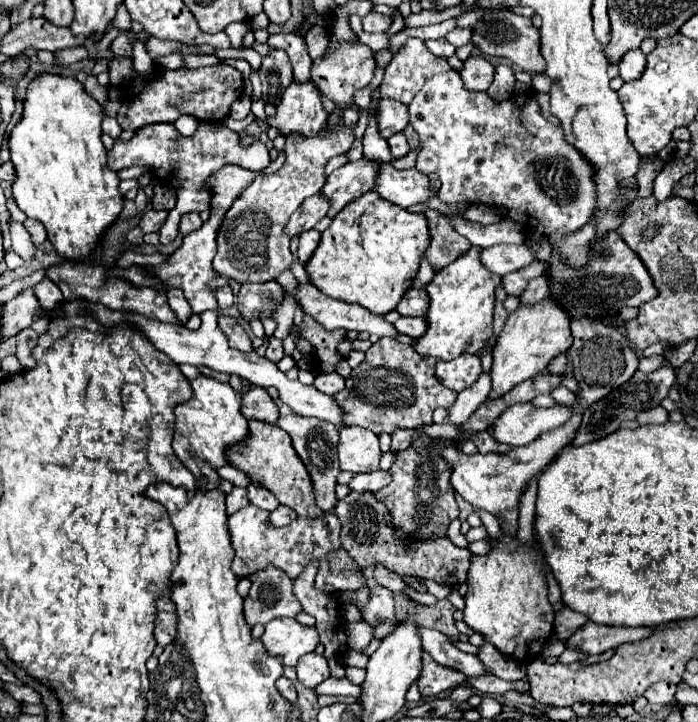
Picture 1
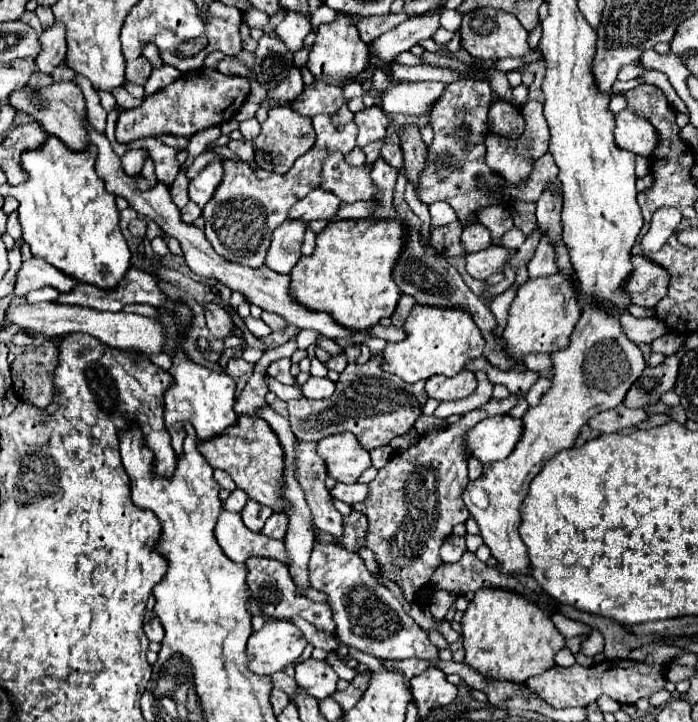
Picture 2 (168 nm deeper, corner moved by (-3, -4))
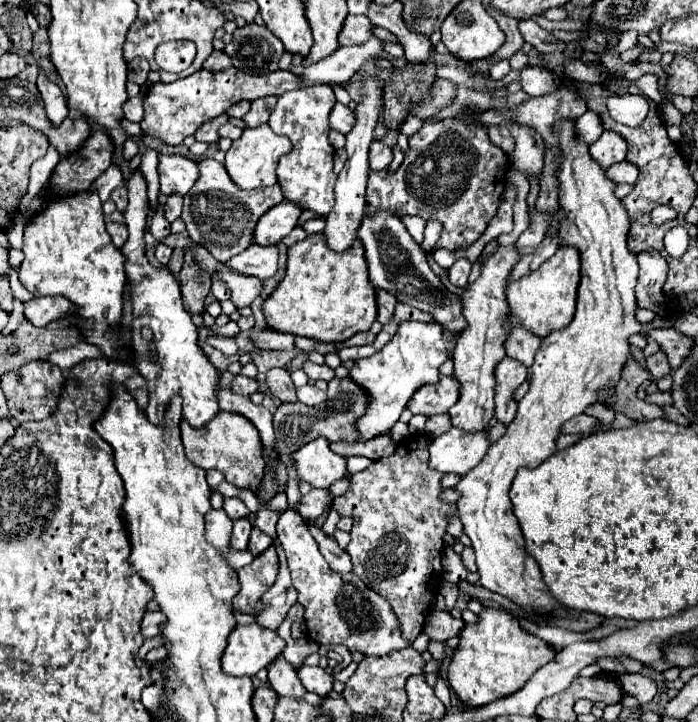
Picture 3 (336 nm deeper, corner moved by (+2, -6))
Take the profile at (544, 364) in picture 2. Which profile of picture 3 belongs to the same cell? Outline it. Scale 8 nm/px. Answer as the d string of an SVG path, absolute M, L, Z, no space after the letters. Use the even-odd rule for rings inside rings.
M511 325L511 331L505 339L507 355L521 361L523 365L533 365L533 359L535 359L539 345L541 345L541 339L527 333L521 325Z

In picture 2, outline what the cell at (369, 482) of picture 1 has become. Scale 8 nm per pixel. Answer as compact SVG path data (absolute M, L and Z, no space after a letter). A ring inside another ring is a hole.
M336 483L332 489L330 489L330 495L334 499L340 499L348 505L354 505L354 503L360 503L366 499L368 495L368 485L362 485L362 483L354 483L354 485L344 485L344 483Z

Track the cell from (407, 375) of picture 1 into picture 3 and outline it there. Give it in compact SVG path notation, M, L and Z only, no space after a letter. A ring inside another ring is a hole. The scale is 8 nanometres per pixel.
M333 377L327 387L327 401L323 405L317 405L311 409L307 415L307 405L295 401L295 403L281 403L277 413L273 415L273 425L275 425L275 435L277 435L277 445L279 453L295 453L309 441L317 437L327 437L329 441L347 441L355 443L359 441L359 431L357 431L357 421L363 417L363 413L369 407L369 393L357 385L351 377Z

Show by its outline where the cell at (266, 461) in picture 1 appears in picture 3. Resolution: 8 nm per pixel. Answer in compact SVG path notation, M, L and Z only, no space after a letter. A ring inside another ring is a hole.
M219 411L219 417L215 421L209 421L203 425L203 429L191 429L187 421L181 421L181 439L185 445L185 453L191 463L195 463L201 469L219 469L225 475L225 481L229 481L235 487L241 489L257 489L263 479L263 443L259 437L259 431L247 417L239 417L239 413L227 413Z

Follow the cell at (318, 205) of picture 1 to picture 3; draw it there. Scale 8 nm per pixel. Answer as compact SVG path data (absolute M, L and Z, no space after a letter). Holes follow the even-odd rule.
M251 245L239 257L231 257L231 269L243 273L243 275L253 275L253 277L273 277L277 273L277 263L279 263L279 245Z

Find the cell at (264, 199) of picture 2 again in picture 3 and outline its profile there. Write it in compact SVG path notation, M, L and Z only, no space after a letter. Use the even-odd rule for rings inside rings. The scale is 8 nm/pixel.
M201 159L199 161L199 181L193 185L191 193L185 197L183 215L181 219L187 225L187 233L193 241L203 243L203 247L221 263L227 263L237 253L245 251L249 245L253 245L255 239L255 225L257 221L277 203L283 201L281 185L275 183L271 187L259 187L245 191L239 185L235 185L223 167L223 163L215 159Z

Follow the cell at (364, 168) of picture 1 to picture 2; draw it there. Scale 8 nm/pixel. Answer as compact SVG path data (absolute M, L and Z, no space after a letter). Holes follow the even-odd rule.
M312 189L300 203L292 205L292 211L288 211L288 219L298 219L304 223L310 223L312 219L334 219L338 211L340 199L324 189Z

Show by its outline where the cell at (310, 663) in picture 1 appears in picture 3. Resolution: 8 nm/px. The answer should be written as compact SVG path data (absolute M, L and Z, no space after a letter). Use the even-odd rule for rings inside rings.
M303 665L297 671L297 675L299 675L303 687L307 691L311 691L311 693L317 693L319 697L325 697L331 691L331 687L333 687L333 677L327 671L323 671L321 667Z

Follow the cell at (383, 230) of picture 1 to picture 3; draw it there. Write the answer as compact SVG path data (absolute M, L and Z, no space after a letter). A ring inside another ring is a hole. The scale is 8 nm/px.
M321 233L309 235L307 239L291 245L287 249L287 275L263 303L263 313L271 329L291 335L305 335L317 341L339 343L345 341L347 337L353 337L359 331L367 331L377 319L377 293L369 283L369 269L361 239L355 239L353 245L341 253L327 247Z

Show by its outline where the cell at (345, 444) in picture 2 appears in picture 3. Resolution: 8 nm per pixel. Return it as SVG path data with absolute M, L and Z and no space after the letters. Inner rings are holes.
M325 437L307 443L291 457L297 463L299 479L311 483L311 487L329 489L331 483L347 475L347 457L337 455L331 449L331 441Z

